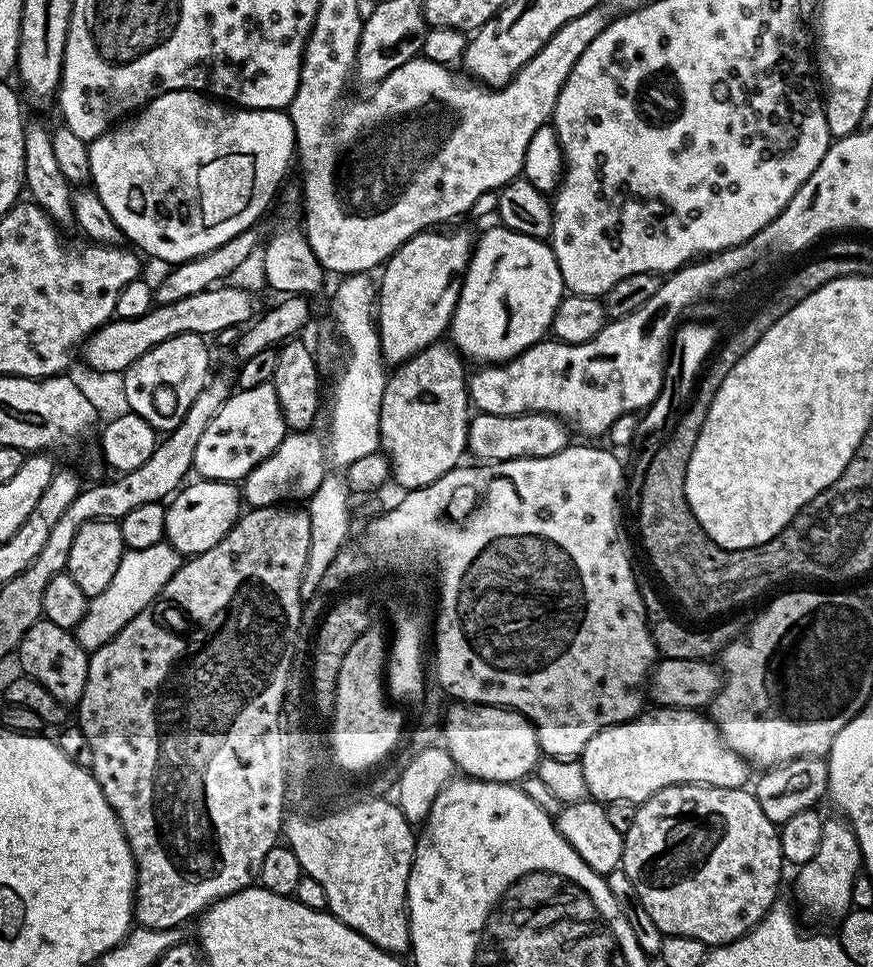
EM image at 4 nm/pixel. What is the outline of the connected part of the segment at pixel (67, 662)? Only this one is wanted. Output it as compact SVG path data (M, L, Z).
M42 618L30 626L30 630L26 630L18 649L19 656L20 664L24 667L21 668L23 675L42 682L42 686L46 686L46 690L50 690L50 694L54 694L54 698L61 700L65 706L79 705L88 677L89 653L85 652L69 629L54 626L54 622Z

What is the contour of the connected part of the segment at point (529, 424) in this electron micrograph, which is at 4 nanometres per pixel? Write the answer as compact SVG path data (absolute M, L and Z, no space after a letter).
M480 412L468 421L468 452L476 455L480 462L499 462L501 460L517 460L523 456L549 456L558 454L570 443L569 429L563 420L555 416L546 416L543 412L530 412L523 416L495 416Z

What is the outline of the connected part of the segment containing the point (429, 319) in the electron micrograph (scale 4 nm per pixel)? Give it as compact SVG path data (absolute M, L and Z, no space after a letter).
M425 230L410 237L386 261L379 273L380 352L389 365L403 364L414 354L437 343L449 331L452 315L460 300L464 272L472 259L474 240L464 232L440 231L444 230Z

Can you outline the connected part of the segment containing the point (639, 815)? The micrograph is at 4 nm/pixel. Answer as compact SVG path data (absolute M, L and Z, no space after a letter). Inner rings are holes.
M679 784L670 786L666 790L658 790L645 804L637 807L634 822L630 830L624 833L624 853L620 859L626 878L634 882L634 890L638 890L638 898L642 906L646 906L646 914L654 918L654 926L662 930L665 936L685 936L698 938L709 946L727 946L733 944L739 936L744 936L750 929L756 927L763 920L764 915L777 903L776 891L780 888L780 871L786 868L786 861L780 849L780 833L777 825L762 814L762 806L758 806L755 795L747 787L719 788L705 784Z

